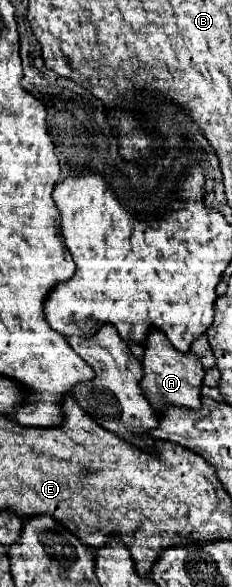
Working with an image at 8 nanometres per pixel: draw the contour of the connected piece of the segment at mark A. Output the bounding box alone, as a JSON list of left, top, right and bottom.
[140,329,204,411]

